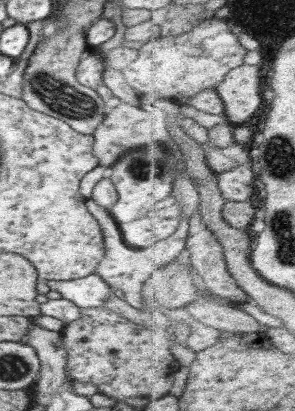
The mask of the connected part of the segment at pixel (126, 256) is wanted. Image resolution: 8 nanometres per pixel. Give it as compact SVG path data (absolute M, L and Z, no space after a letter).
M92 199L86 201L86 209L92 213L92 217L98 221L103 233L104 258L96 266L95 273L98 274L114 291L115 295L122 296L131 302L139 302L140 292L147 277L149 269L157 269L164 261L165 251L151 251L150 249L130 249L120 239L120 231L116 223L110 219L106 209L96 205Z

